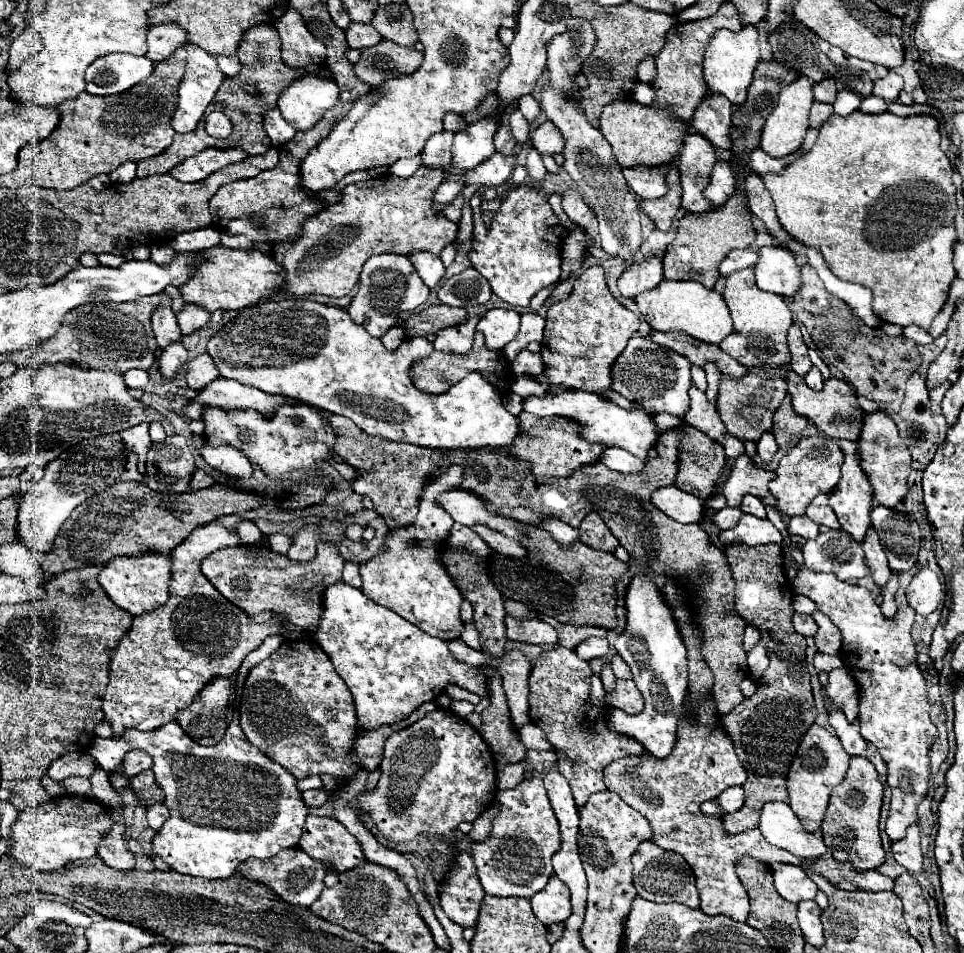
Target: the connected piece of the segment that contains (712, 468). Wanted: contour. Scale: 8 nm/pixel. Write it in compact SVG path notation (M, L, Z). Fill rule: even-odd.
M686 422L680 424L676 428L678 436L680 436L680 444L678 444L678 476L676 476L676 486L688 494L694 494L702 500L710 498L716 480L720 478L720 470L726 464L726 454L722 444L718 444L716 440L708 438L704 432L688 426Z

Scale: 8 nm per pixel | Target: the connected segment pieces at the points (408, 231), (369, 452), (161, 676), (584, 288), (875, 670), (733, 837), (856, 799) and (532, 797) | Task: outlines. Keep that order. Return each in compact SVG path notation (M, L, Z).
M420 166L410 178L398 178L394 174L384 174L366 182L348 184L342 192L342 200L326 210L322 210L314 220L306 220L302 228L302 236L294 244L278 244L274 248L274 260L286 268L288 278L284 284L284 292L288 294L326 294L334 298L342 298L350 294L354 284L360 278L364 262L374 254L394 252L394 254L412 254L412 252L432 252L440 254L444 246L456 240L458 226L446 220L442 214L432 210L432 192L440 184L444 172L440 168Z
M330 414L330 426L336 434L334 452L342 456L348 464L362 468L366 472L366 476L358 478L352 484L352 490L362 496L368 496L374 502L378 514L386 520L388 528L394 530L412 524L418 512L422 480L430 476L430 468L434 468L438 456L444 452L412 446L408 442L392 442L382 436L366 436L366 432L362 432L352 420L346 420L344 416Z
M210 522L198 526L182 546L172 550L174 572L170 580L170 600L156 612L134 618L132 628L124 634L112 656L102 712L114 738L124 736L130 728L156 730L172 722L178 710L190 706L194 696L198 696L212 678L230 678L266 636L282 634L288 638L290 630L276 618L264 624L252 624L240 608L234 608L234 604L222 598L201 572L200 564L208 554L240 544L234 530L228 530L220 522Z
M590 266L588 270L584 270L576 278L572 294L566 300L560 300L548 308L540 350L548 388L586 392L608 390L612 386L612 364L626 348L628 338L638 332L638 326L638 316L610 294L604 278L604 268Z
M804 558L802 562L796 562L798 576L792 580L792 592L808 596L840 630L842 652L858 658L860 666L852 666L850 670L860 690L860 734L878 748L886 762L886 782L892 790L886 834L892 842L900 840L906 834L906 828L918 820L918 804L928 794L928 752L938 736L938 730L930 720L928 690L917 663L918 652L910 638L916 612L910 606L900 606L892 618L886 618L866 588L842 582L834 574L810 572L804 566Z
M706 692L706 696L698 700L698 708L690 708L690 700L686 698L678 720L676 744L666 758L658 760L650 752L644 752L640 759L627 757L616 760L604 768L603 781L608 790L618 792L628 806L636 808L650 822L650 840L656 846L684 856L696 876L696 888L702 900L700 910L710 916L726 914L736 922L746 922L750 910L748 894L736 876L736 860L740 856L748 854L768 866L781 862L802 866L802 860L794 854L768 844L758 828L728 834L718 816L706 816L700 812L702 802L714 800L726 788L742 786L746 782L746 772L722 726L720 714L716 712L712 692Z
M864 756L850 758L850 768L846 778L834 788L830 796L830 806L822 822L822 838L826 848L832 852L834 860L850 862L856 872L874 870L884 864L884 850L880 844L880 818L882 806L882 782L878 780L876 768Z
M534 774L524 778L512 790L496 794L500 812L492 822L492 830L484 842L472 842L470 856L478 870L480 884L488 896L534 896L552 876L552 856L560 848L560 830L556 816L546 800L542 776Z

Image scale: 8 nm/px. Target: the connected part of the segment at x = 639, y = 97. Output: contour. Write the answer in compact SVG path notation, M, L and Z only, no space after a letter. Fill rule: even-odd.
M636 82L634 90L632 90L632 98L640 104L652 104L654 100L654 90L650 84L642 84L642 82Z

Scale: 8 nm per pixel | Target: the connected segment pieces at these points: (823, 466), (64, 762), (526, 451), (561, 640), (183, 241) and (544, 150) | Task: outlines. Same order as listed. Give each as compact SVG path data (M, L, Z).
M806 436L792 446L784 458L778 464L778 476L770 482L770 492L778 496L778 504L782 504L782 510L788 516L798 516L806 512L806 506L810 500L818 494L828 494L832 492L834 484L838 482L840 476L840 464L844 460L844 454L834 438L826 436Z
M68 754L68 756L60 756L52 768L48 770L48 776L56 782L62 782L68 776L84 776L90 778L96 770L100 768L100 764L90 756L90 754Z
M522 412L520 422L522 422L524 432L542 432L542 438L526 436L526 440L518 440L518 444L514 444L514 448L500 448L500 452L518 456L518 458L530 462L532 472L538 480L570 476L570 472L574 472L574 468L578 468L582 464L598 462L600 454L604 452L604 448L600 444L590 444L586 440L578 440L578 432L574 432L574 424L570 424L570 420L562 420L560 416L538 418L534 414Z
M560 624L556 630L558 630L558 644L568 646L568 648L576 648L582 640L586 640L590 636L606 636L606 630L604 628L596 628L596 626Z
M202 228L202 230L192 230L178 234L170 246L174 252L198 252L198 250L208 250L218 244L218 232L214 228Z
M548 120L544 124L540 124L536 130L530 134L530 142L532 146L540 152L540 154L556 154L562 152L562 136L558 136L554 124L550 124Z

